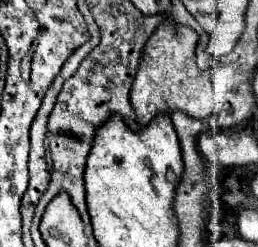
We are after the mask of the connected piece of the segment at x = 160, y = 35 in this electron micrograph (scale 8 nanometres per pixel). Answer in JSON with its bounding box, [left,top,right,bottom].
[130,20,222,126]

